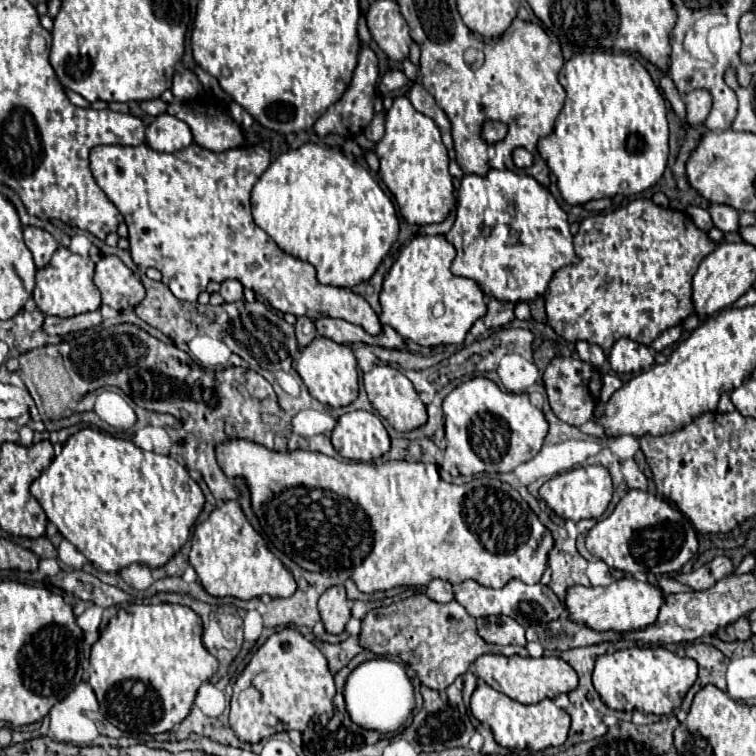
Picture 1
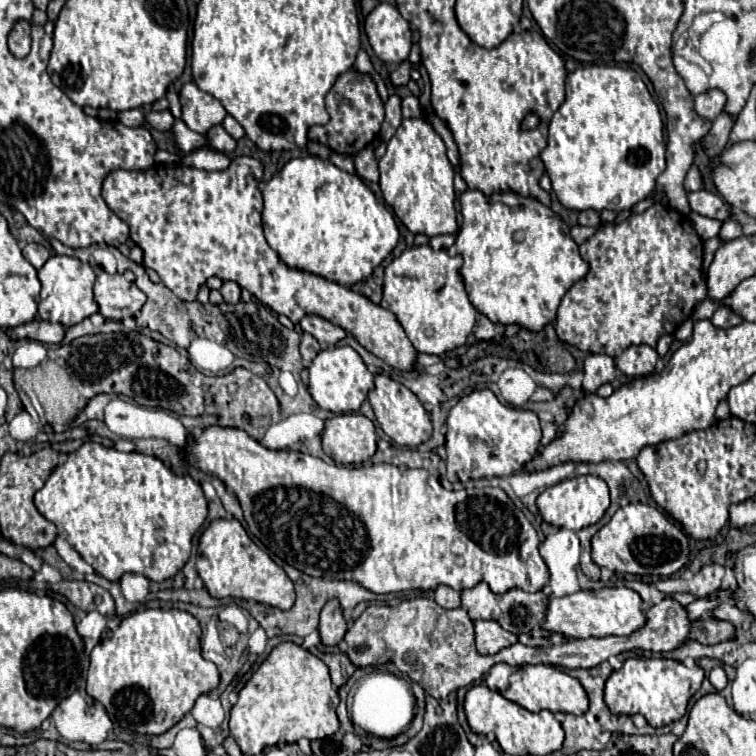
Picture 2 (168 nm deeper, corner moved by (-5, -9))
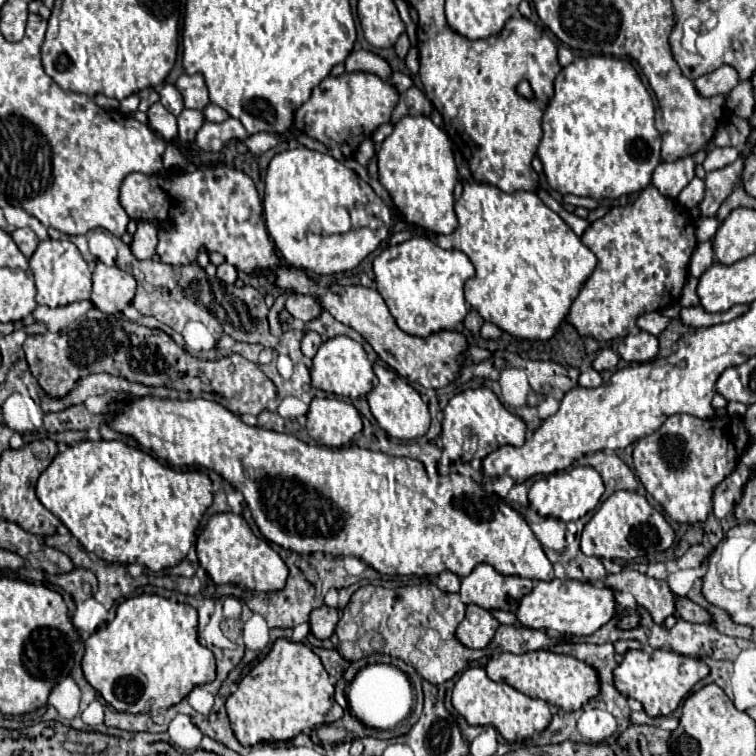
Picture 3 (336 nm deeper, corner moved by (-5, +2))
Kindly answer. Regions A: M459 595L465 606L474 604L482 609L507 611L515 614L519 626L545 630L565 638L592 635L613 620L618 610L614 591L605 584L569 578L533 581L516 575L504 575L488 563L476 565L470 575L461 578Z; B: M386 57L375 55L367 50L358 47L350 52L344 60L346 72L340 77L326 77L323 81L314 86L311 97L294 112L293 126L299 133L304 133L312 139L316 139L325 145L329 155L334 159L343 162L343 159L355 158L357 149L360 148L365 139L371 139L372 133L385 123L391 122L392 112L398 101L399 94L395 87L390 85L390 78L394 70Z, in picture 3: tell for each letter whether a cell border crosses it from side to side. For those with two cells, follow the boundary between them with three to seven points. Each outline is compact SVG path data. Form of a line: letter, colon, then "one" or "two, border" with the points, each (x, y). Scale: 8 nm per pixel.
A: two, border (534, 581), (533, 587), (519, 601), (514, 611), (515, 613)
B: two, border (345, 73), (356, 70), (372, 72), (389, 82)

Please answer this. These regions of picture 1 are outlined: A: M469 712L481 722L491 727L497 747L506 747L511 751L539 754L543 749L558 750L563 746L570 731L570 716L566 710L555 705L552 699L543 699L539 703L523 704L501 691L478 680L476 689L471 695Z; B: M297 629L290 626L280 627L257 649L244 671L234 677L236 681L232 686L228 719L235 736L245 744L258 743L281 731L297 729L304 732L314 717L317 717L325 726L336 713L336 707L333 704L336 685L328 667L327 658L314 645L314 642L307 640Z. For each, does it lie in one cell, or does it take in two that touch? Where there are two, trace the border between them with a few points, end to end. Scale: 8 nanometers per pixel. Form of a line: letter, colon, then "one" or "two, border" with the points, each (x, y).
A: one
B: one

